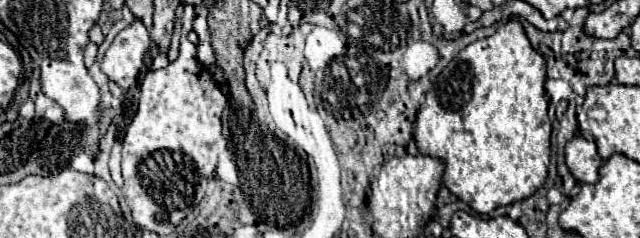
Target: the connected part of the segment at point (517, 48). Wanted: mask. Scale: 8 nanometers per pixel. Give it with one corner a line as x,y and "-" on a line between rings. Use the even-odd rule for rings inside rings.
509,20
497,28
497,32
485,40
477,40
469,44
465,50
461,50
447,68
437,76
435,88
425,94
425,104
417,114
417,126
415,126
415,142
421,154
427,154
431,158
439,158
445,164
445,174
443,174
443,184
449,188
451,194
455,194
459,200
467,202
473,210
479,214
489,214
499,206
507,206
513,202
527,200
533,196
533,192
545,182
547,178
547,166
549,166
549,152
551,152
551,122
547,118
547,96
545,96
545,60
531,48
529,40
525,38
525,32
517,20

